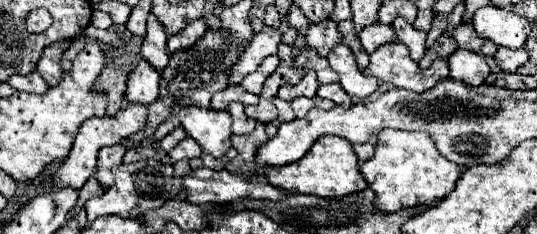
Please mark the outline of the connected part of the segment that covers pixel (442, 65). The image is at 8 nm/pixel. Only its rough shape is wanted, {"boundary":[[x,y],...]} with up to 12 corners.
{"boundary":[[402,42],[370,54],[364,70],[398,88],[424,92],[448,78],[448,62],[420,68]]}

